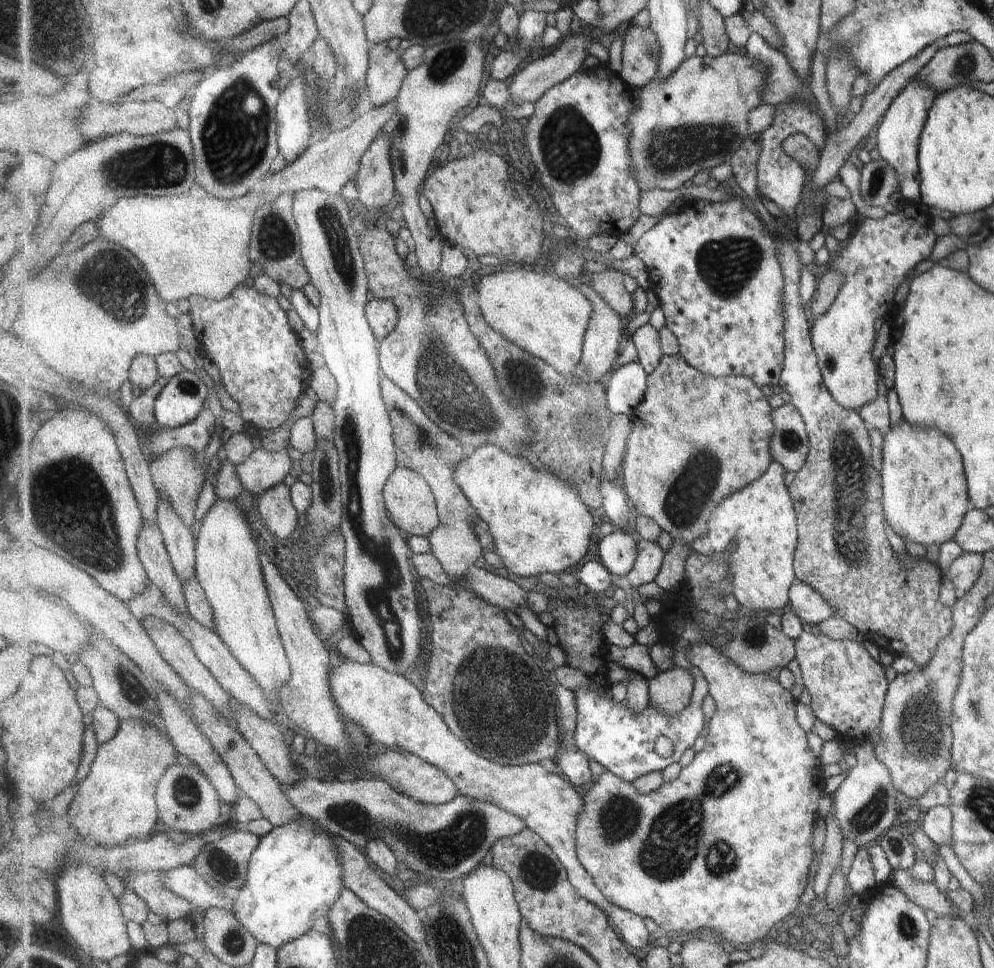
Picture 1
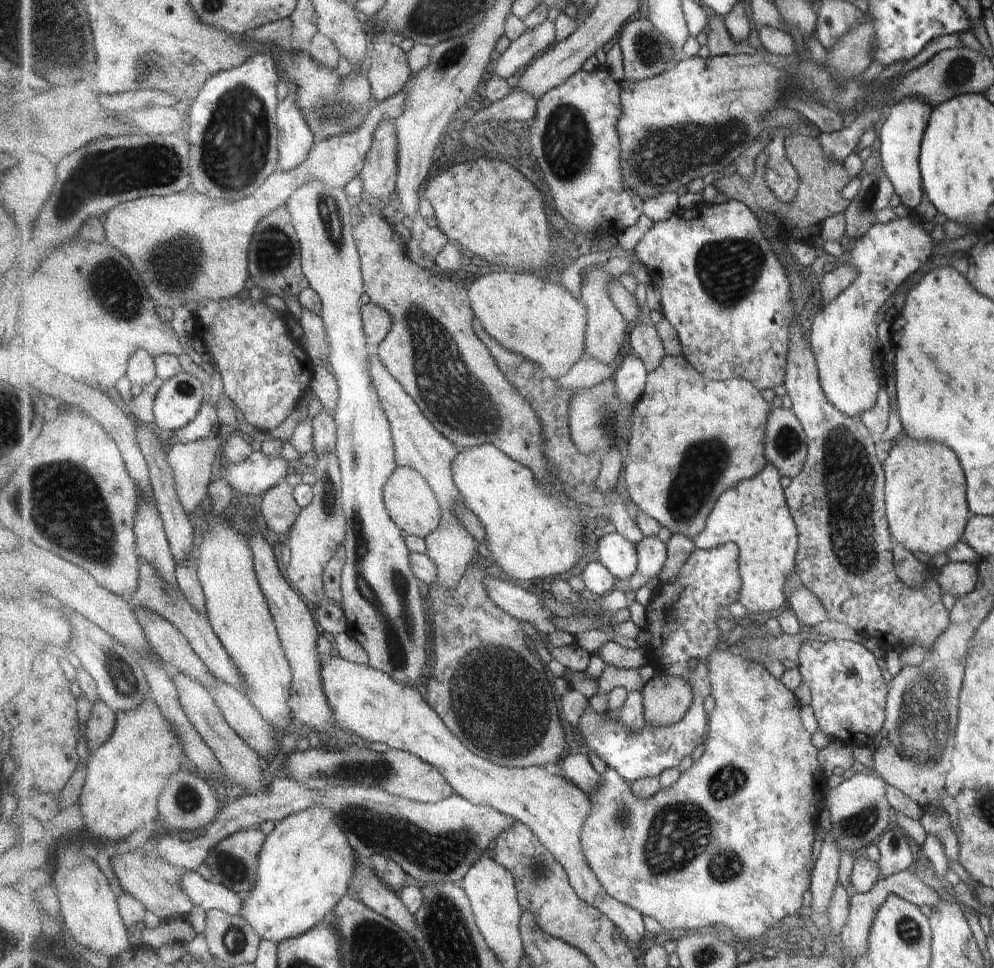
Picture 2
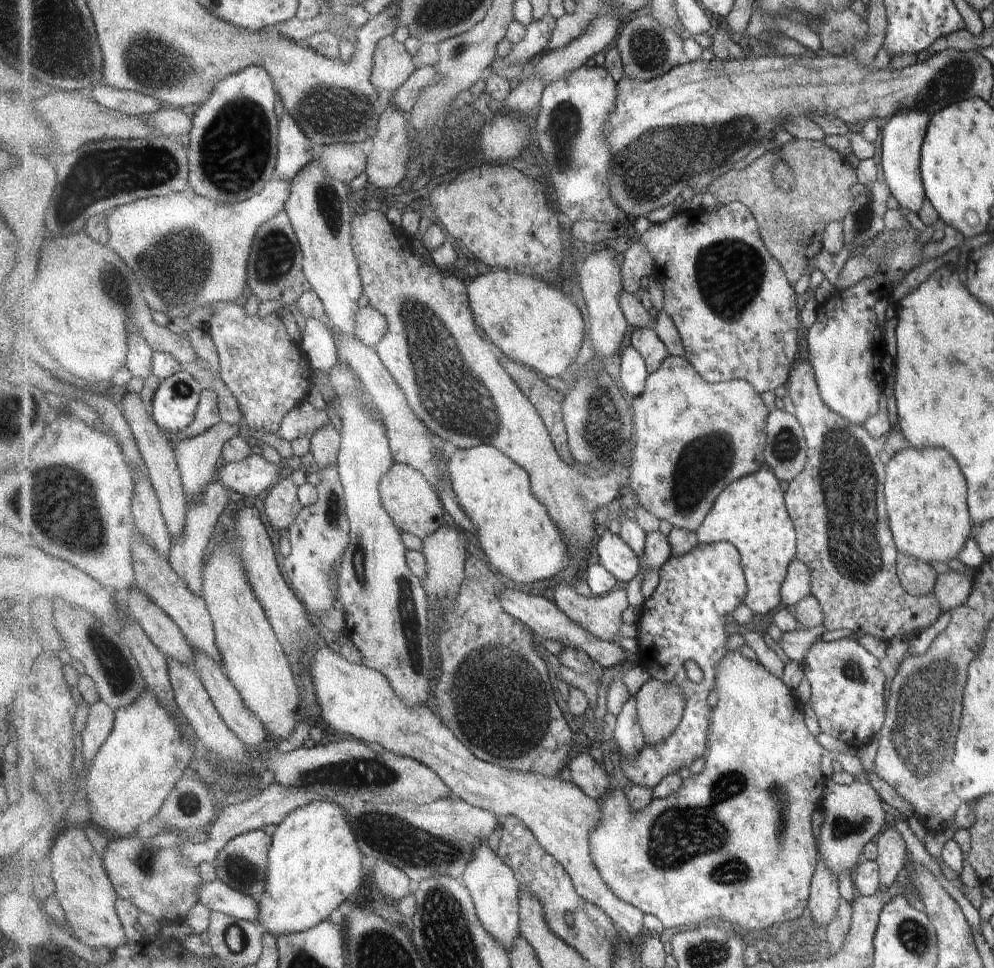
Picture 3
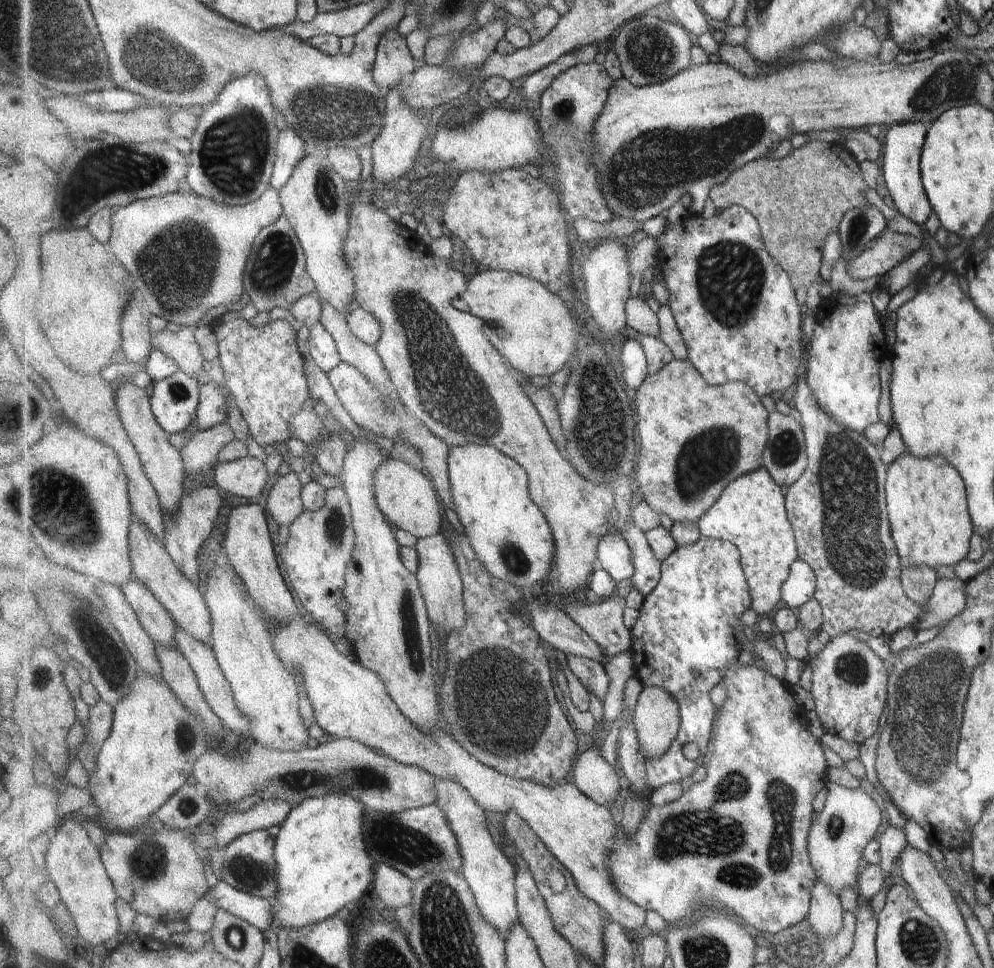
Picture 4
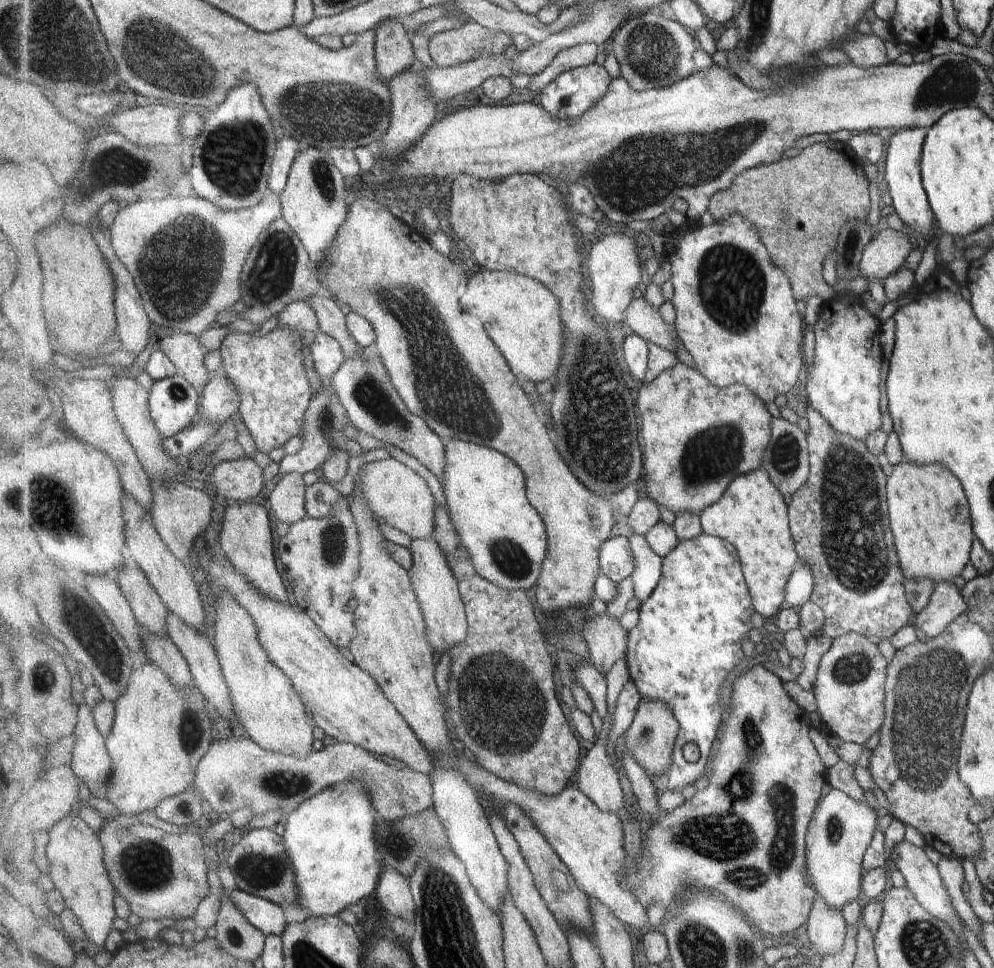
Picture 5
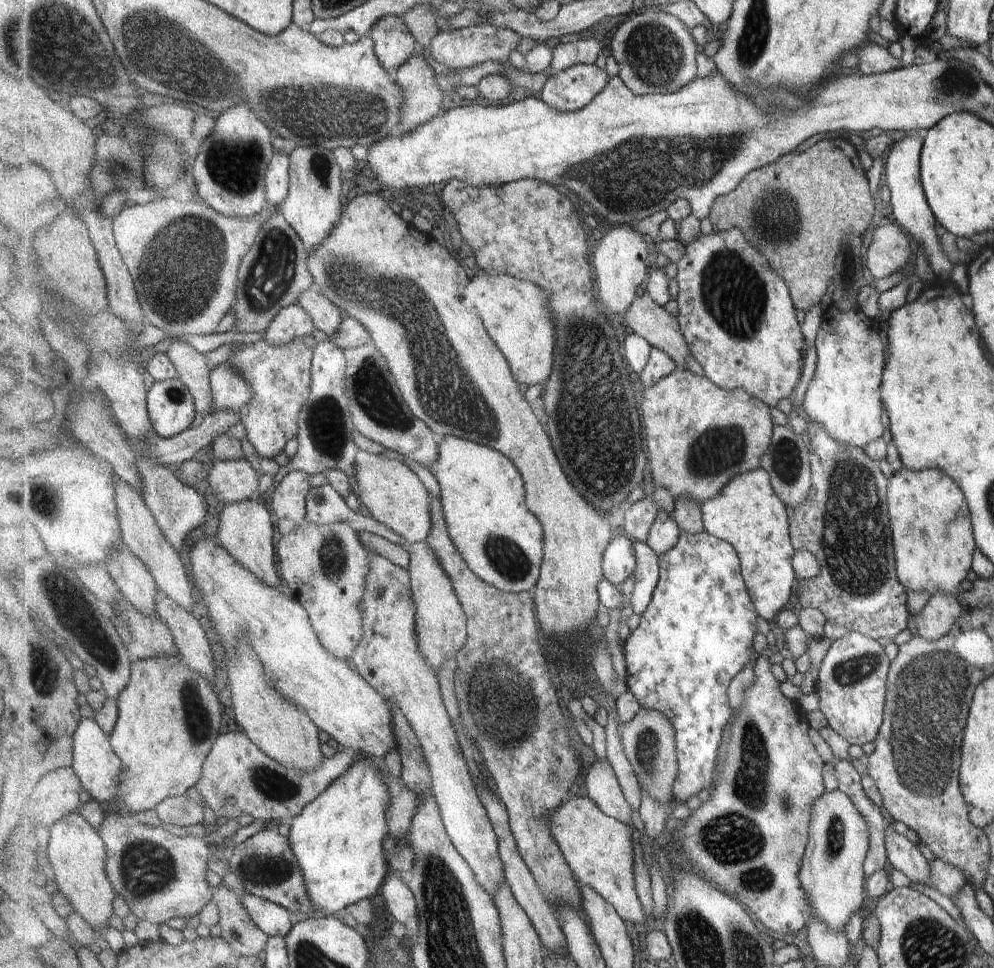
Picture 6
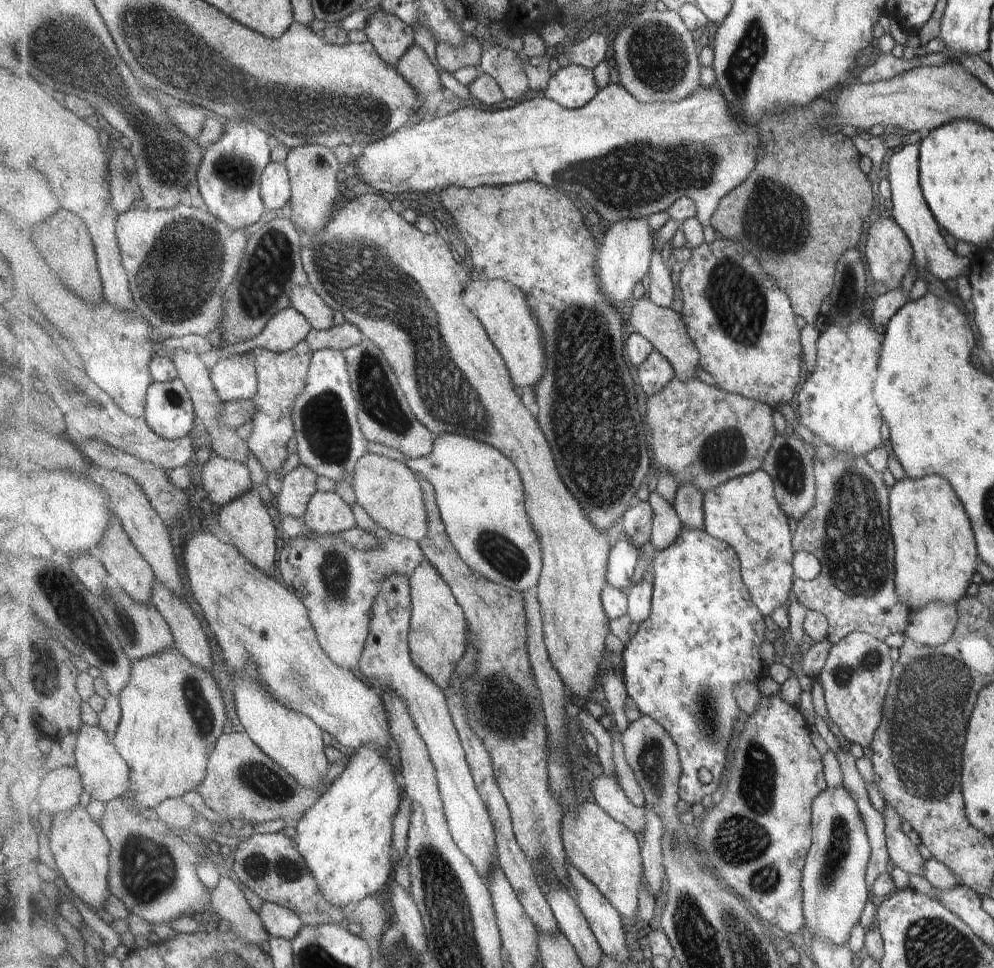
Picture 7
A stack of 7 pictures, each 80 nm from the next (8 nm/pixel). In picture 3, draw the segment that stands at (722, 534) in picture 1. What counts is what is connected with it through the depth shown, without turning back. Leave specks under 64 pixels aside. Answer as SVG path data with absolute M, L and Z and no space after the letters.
M765 464L757 473L740 478L727 486L696 533L701 543L714 545L719 541L729 541L738 547L748 582L748 593L744 604L756 617L777 610L782 602L781 587L788 577L789 564L798 556L798 532L787 510L786 495L781 488L781 482L769 465Z

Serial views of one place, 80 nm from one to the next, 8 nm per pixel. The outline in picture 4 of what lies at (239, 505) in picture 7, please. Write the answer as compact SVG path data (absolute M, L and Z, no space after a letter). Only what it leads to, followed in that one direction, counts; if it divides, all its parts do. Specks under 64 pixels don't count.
M263 503L240 505L232 510L225 510L228 523L225 528L223 547L229 566L234 568L236 574L246 584L251 598L257 601L274 621L285 624L299 618L301 609L299 610L299 607L297 607L297 602L295 602L291 590L287 588L283 576L279 572L265 511Z

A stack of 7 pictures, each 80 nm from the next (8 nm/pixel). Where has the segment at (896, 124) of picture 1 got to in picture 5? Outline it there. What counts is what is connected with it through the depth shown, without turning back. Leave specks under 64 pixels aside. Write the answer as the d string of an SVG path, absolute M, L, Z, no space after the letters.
M922 128L896 131L889 138L887 148L885 148L887 154L883 160L883 174L885 184L887 184L886 192L891 197L892 210L904 225L919 232L924 240L929 242L933 235L931 225L934 224L934 216L920 181L920 150L925 133L926 130Z

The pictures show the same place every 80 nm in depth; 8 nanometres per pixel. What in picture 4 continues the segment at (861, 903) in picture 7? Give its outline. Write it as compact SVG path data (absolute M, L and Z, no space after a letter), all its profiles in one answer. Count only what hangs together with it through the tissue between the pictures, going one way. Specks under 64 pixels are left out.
M828 780L824 788L815 822L811 822L808 845L814 875L829 892L838 896L844 889L855 888L862 852L877 832L881 811L860 787L852 791Z

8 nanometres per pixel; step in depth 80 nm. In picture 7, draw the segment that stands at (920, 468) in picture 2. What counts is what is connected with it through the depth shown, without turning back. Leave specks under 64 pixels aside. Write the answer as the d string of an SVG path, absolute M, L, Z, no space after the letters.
M927 475L920 479L910 479L906 476L894 481L888 489L888 521L894 546L894 591L908 614L916 613L930 602L956 606L959 599L967 596L965 589L976 571L978 556L967 515L951 485L944 478Z

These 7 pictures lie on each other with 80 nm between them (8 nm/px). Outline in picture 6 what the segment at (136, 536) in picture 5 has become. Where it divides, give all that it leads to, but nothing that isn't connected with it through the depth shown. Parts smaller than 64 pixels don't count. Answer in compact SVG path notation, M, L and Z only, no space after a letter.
M114 474L114 485L116 490L116 503L118 506L118 517L120 520L121 534L127 546L150 568L158 587L165 594L168 594L175 602L184 609L193 612L195 600L191 596L191 585L185 570L185 564L181 562L174 544L167 538L159 521L155 518L154 512L147 506L146 499L135 490L128 482Z

